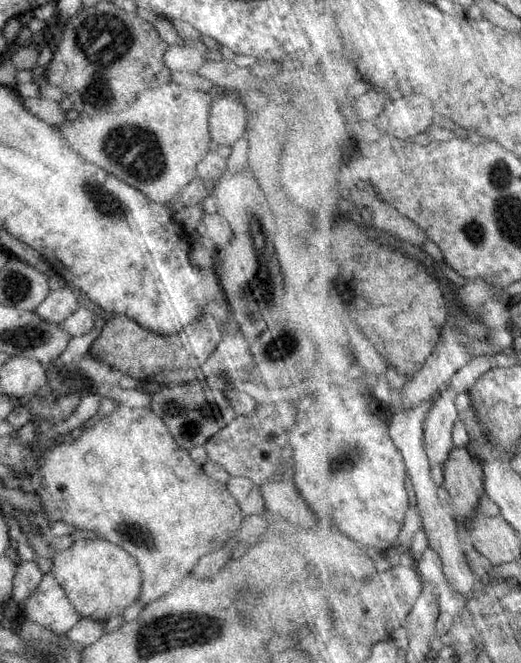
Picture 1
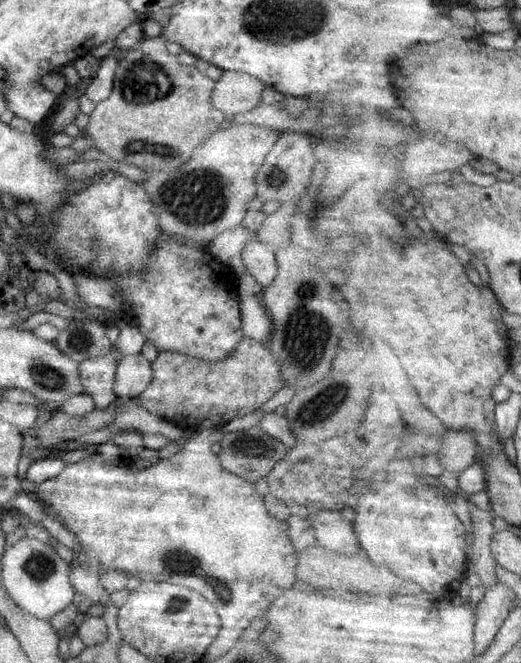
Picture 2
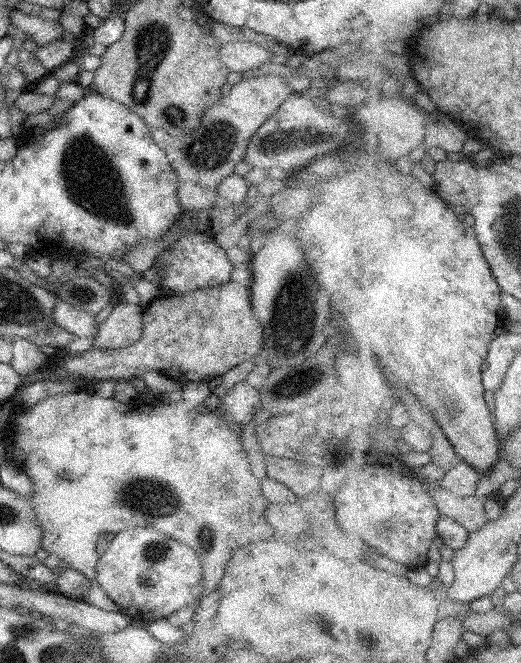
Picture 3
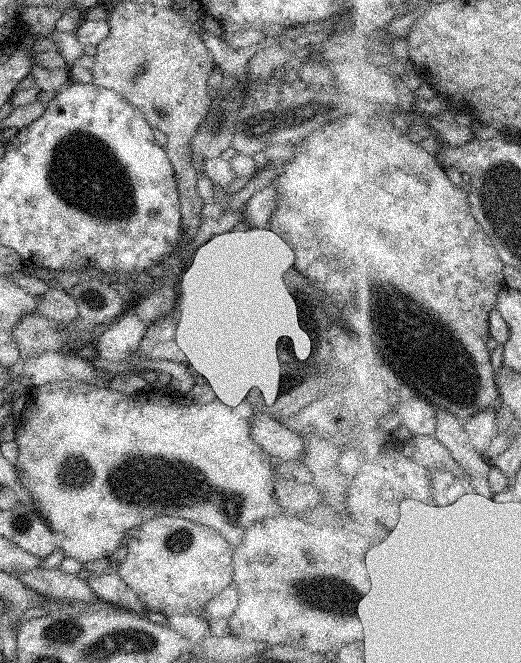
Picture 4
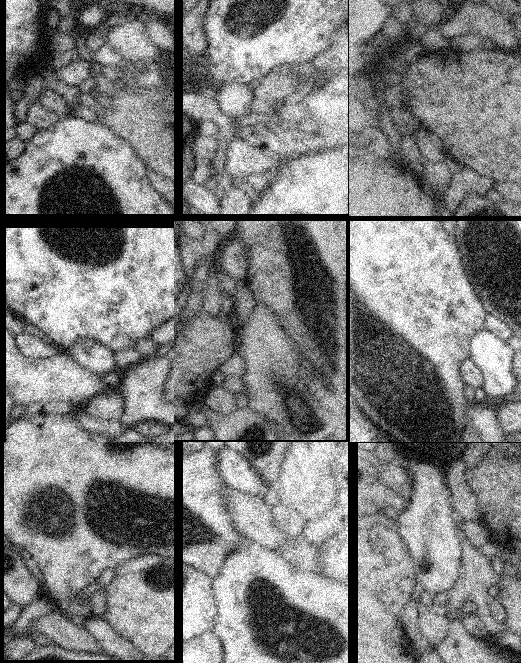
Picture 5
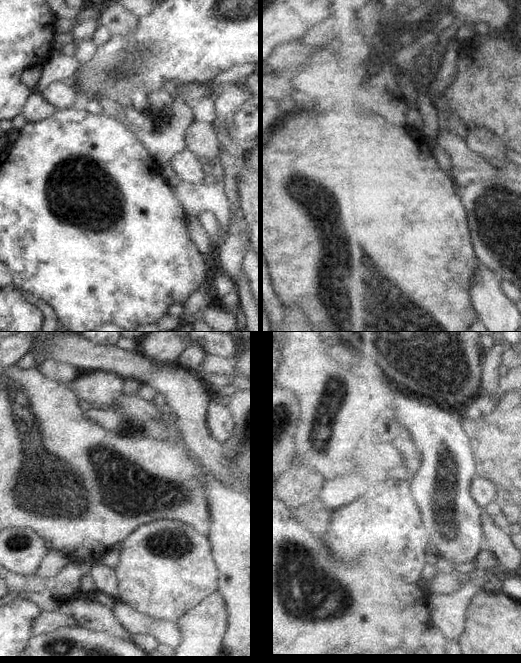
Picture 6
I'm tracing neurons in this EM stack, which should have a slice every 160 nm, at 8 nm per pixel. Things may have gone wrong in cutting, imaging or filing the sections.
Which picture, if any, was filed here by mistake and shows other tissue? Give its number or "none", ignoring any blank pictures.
none

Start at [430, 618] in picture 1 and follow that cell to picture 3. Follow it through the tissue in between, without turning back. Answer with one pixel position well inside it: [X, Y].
[480, 568]

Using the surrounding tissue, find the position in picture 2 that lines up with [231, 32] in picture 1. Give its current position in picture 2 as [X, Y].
[275, 72]

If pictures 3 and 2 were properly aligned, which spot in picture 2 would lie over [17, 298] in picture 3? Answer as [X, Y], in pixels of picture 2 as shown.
[29, 358]

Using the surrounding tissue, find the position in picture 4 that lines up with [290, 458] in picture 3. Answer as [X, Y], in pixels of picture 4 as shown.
[301, 440]

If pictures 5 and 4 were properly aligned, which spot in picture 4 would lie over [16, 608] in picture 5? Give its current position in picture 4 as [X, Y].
[40, 573]

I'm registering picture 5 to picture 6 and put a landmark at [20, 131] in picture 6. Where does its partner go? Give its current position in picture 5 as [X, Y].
[23, 145]

